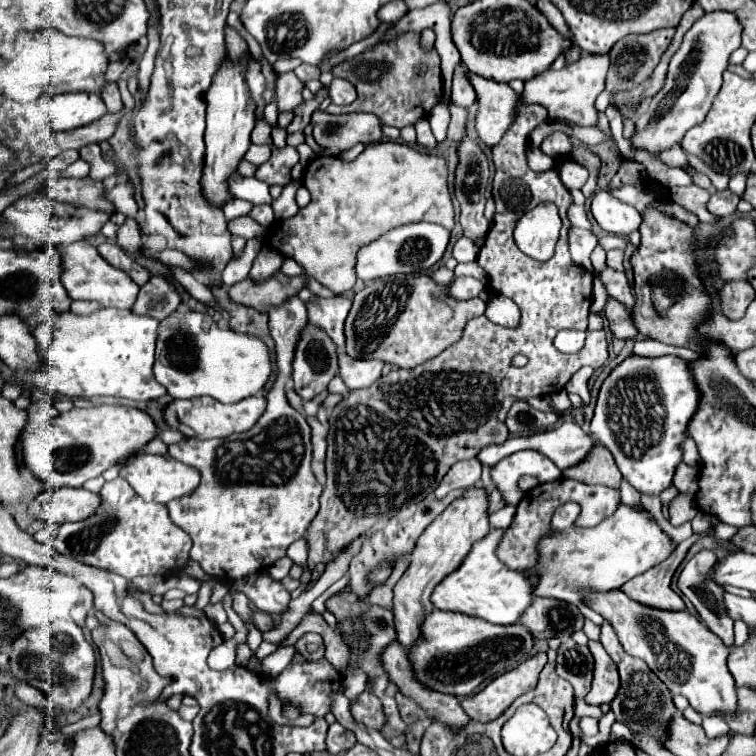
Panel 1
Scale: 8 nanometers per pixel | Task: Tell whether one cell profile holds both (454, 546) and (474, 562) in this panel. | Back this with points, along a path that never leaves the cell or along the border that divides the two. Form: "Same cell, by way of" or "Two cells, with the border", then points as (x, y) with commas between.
Two cells, with the border (434, 608), (430, 598), (435, 587), (445, 577), (456, 571), (460, 564), (463, 564), (473, 545), (484, 539), (490, 528)

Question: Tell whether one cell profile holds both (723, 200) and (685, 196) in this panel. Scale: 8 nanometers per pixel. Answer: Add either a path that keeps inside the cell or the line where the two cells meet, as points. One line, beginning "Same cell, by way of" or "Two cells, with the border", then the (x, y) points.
Two cells, with the border (711, 190), (710, 198), (708, 198), (707, 203), (707, 211), (709, 211), (711, 215), (715, 215), (715, 217), (718, 218)

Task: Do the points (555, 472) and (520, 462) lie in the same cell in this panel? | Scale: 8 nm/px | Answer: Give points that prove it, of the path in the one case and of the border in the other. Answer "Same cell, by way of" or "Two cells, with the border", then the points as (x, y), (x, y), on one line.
Same cell, by way of (538, 467)

